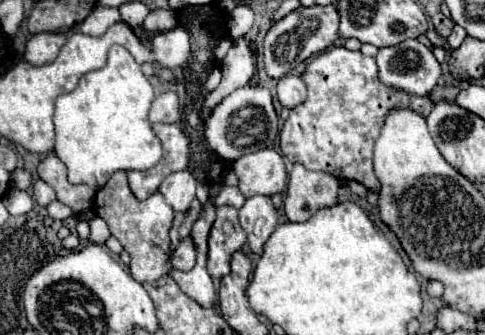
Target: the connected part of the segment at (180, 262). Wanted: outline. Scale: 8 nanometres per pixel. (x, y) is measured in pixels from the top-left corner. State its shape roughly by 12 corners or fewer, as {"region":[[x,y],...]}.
{"region":[[188,237],[174,251],[174,267],[190,271],[196,247]]}

